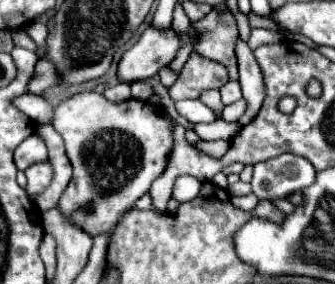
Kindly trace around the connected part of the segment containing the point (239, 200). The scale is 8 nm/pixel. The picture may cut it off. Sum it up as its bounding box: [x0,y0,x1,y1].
[231,193,259,211]

